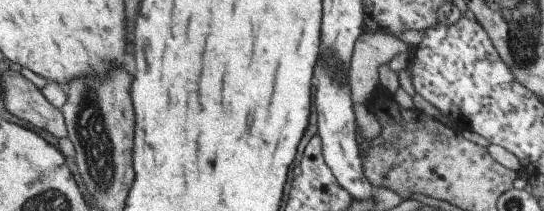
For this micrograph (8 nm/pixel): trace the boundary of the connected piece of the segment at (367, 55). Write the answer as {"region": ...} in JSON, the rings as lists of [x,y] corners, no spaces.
{"region":[[[381,31],[362,32],[354,43],[348,82],[352,102],[369,106],[375,97],[380,83],[378,69],[380,65],[389,64],[398,53],[407,52],[408,45],[396,36]]]}

